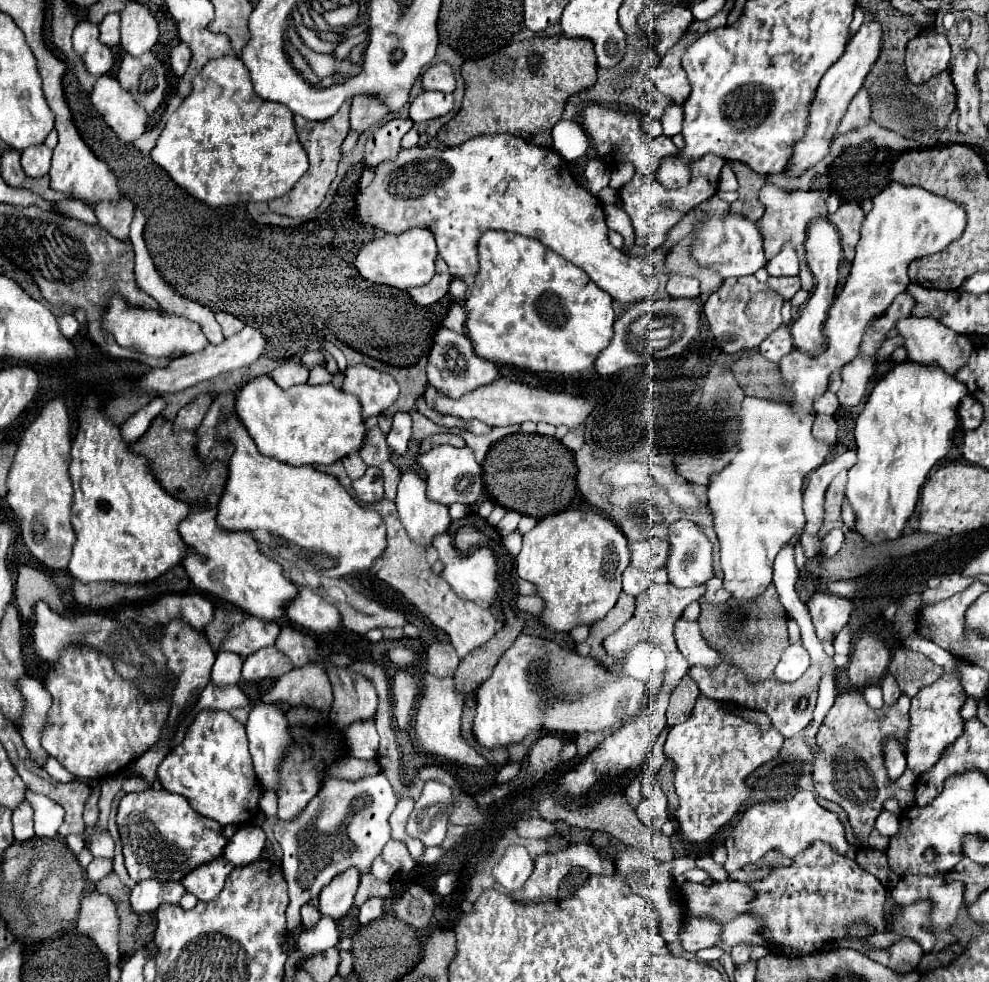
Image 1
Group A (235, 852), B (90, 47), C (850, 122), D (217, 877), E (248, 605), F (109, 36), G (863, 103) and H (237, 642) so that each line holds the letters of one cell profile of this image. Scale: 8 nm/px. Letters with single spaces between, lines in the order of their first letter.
A
B
C G
D
E
F
H

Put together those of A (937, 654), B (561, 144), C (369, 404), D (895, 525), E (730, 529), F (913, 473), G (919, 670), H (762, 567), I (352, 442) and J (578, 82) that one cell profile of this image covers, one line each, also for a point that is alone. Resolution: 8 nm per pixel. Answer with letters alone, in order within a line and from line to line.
A
B
C
D F
E H
G
I
J

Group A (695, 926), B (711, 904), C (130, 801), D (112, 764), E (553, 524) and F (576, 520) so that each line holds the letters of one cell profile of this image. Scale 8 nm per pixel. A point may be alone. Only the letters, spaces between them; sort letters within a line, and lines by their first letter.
A
B
C
D
E F

